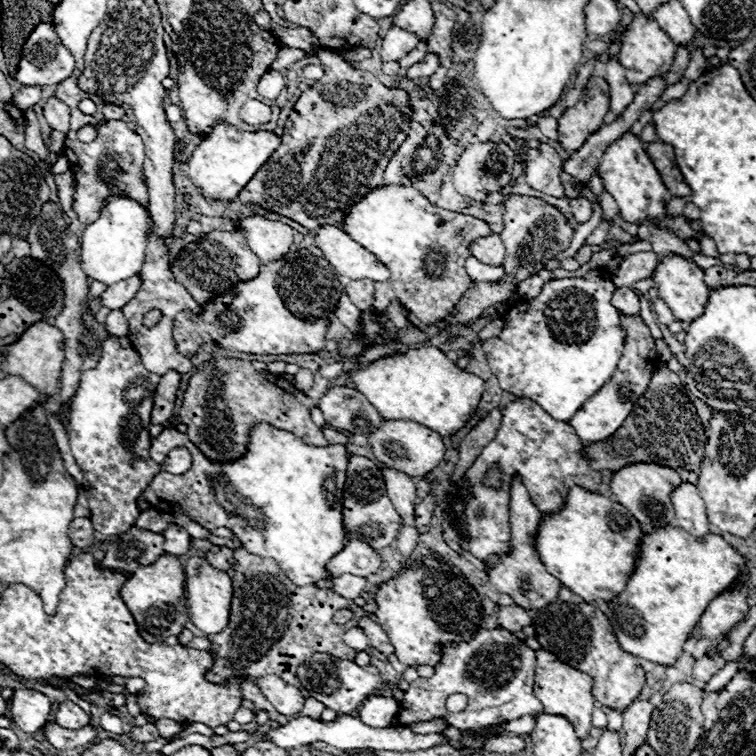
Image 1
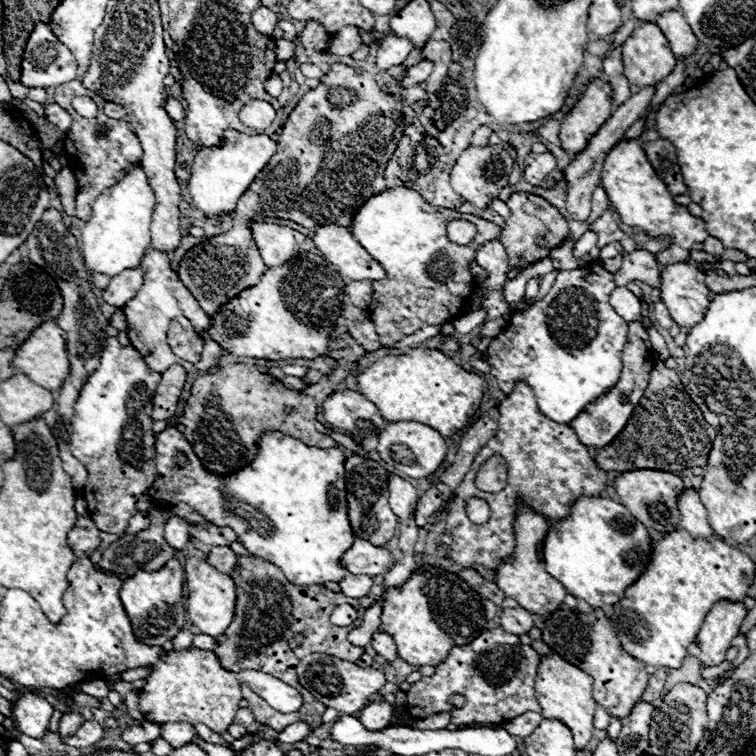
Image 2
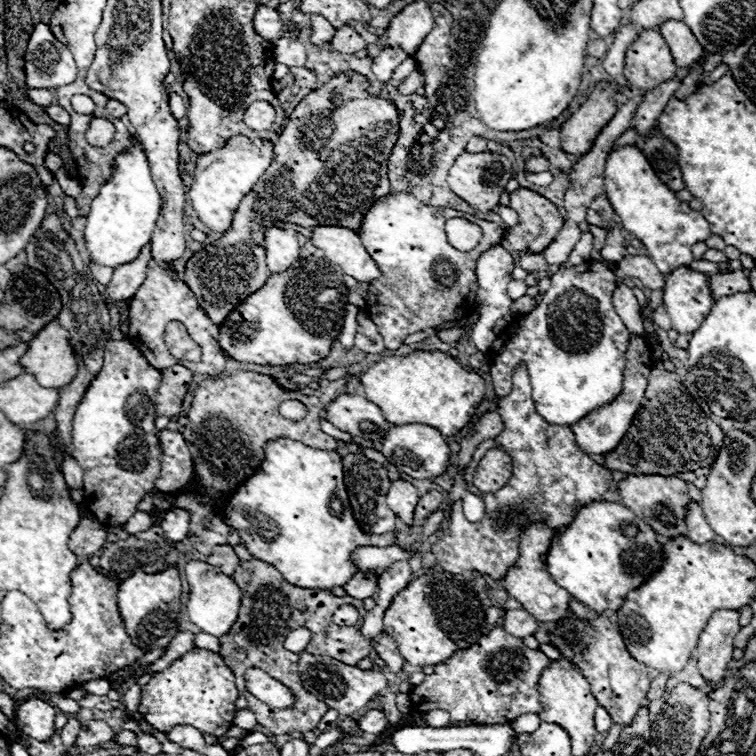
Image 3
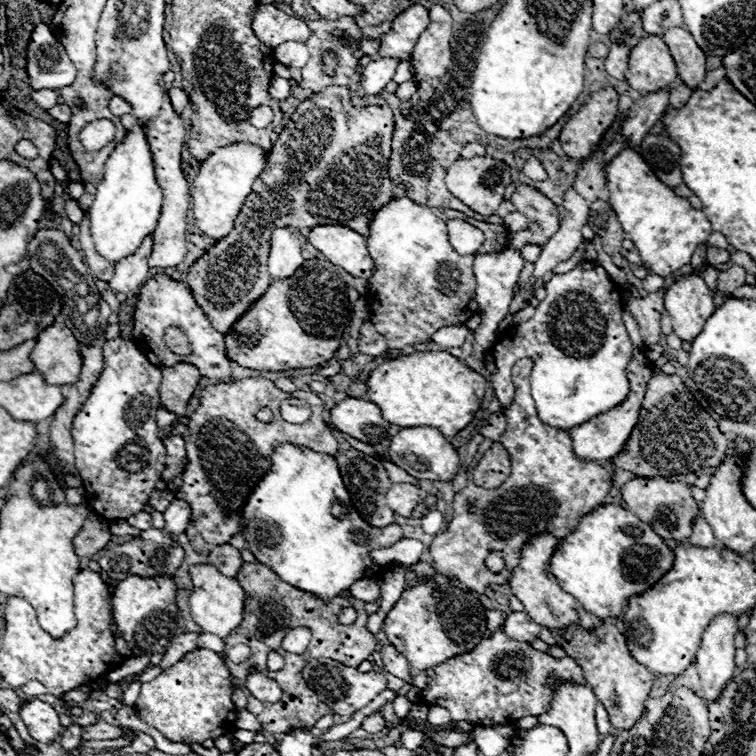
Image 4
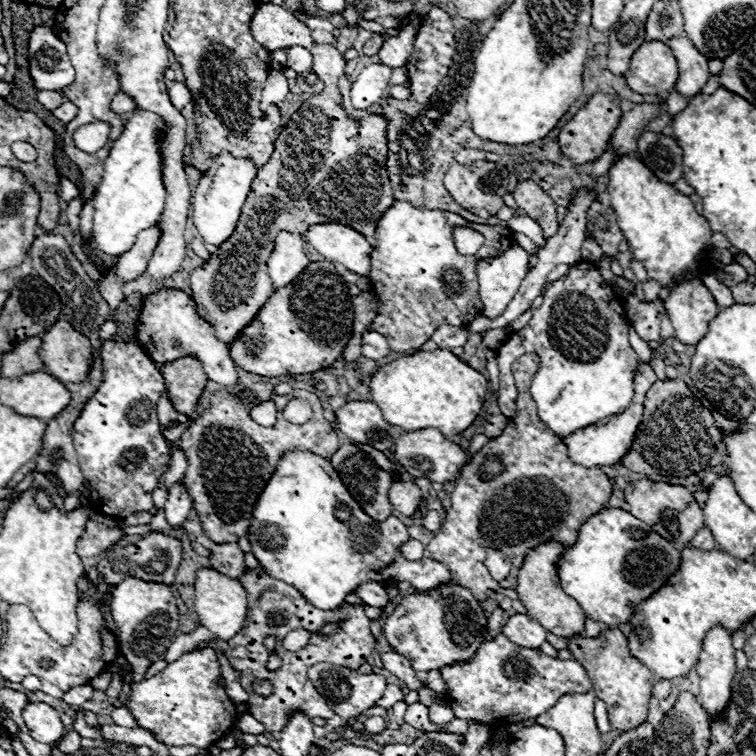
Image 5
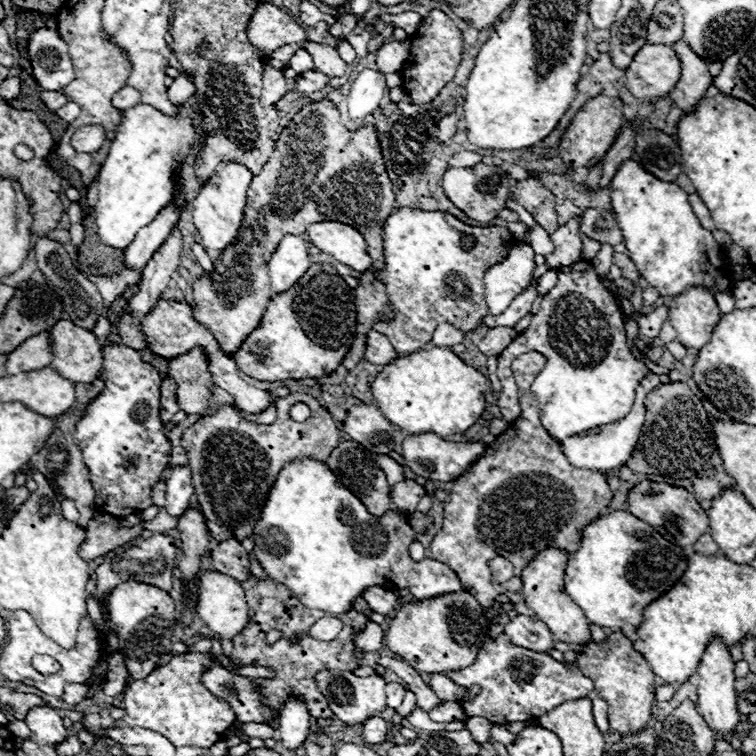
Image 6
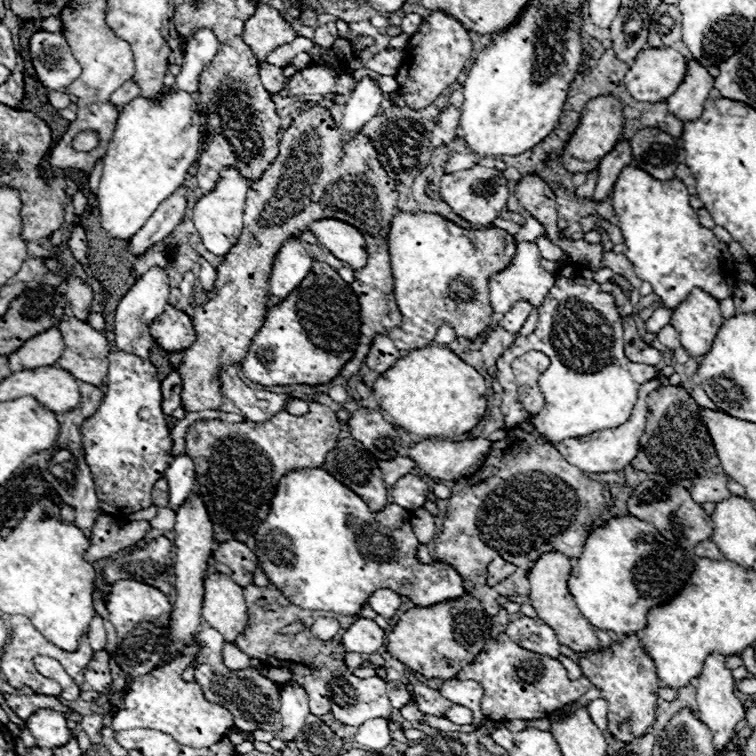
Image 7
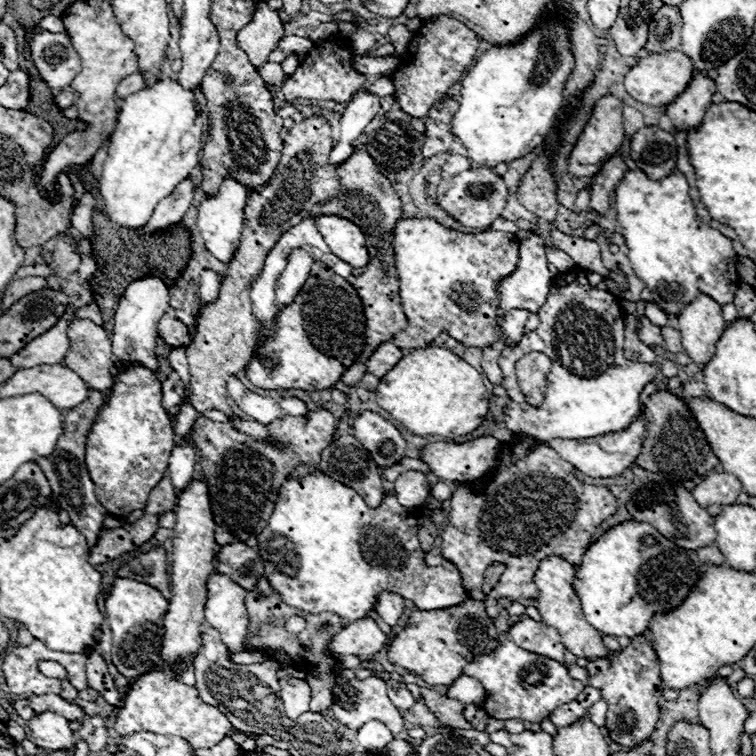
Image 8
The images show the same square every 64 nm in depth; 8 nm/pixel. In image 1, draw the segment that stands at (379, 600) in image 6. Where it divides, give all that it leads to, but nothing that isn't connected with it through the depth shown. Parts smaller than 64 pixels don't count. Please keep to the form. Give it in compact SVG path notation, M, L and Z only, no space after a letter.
M338 576L332 582L334 582L332 590L344 598L350 598L350 600L354 600L362 592L366 592L366 586L368 586L366 578L362 578L362 576Z

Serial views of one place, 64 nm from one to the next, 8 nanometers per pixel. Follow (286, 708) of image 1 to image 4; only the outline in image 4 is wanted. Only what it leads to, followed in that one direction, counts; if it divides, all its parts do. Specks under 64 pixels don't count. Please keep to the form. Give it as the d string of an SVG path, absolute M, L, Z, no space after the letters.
M256 670L248 676L246 688L250 690L252 696L256 696L262 702L278 702L280 696L282 696L280 686L272 678L268 678L268 676L264 676L264 674L256 672Z

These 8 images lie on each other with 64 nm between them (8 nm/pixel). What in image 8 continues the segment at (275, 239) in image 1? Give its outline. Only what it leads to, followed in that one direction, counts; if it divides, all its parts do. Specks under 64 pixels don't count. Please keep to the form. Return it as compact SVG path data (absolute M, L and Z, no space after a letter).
M304 250L292 252L292 256L288 260L288 268L282 272L282 276L276 284L276 296L278 296L280 306L288 306L294 302L300 288L306 284L308 276L310 276L312 264L314 264L314 260L310 258L308 252L304 252Z

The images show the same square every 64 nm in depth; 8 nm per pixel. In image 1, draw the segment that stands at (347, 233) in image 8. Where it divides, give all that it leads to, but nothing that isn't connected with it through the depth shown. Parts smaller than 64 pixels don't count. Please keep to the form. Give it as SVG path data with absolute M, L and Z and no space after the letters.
M338 226L318 228L314 240L340 278L350 280L368 278L374 282L390 278L388 268L380 264L380 260L376 260L376 256L372 256L366 248L356 244L342 228Z

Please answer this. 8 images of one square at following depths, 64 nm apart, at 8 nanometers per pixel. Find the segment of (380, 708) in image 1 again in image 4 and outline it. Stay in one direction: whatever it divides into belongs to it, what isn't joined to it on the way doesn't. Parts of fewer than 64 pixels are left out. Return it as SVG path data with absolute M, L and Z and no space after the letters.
M370 714L364 722L362 722L362 730L372 732L372 734L380 734L386 730L386 720L380 714Z

